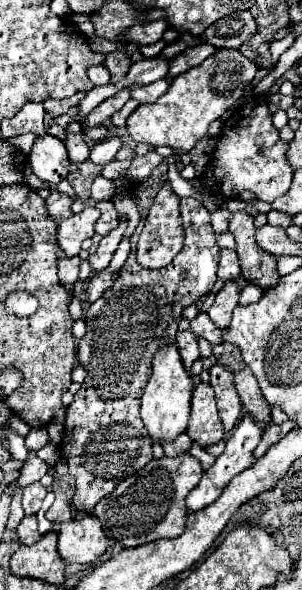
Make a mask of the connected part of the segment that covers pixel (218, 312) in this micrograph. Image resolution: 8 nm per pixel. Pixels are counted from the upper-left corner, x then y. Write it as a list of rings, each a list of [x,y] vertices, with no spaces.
[[[228,281],[224,289],[216,295],[212,307],[208,309],[208,315],[218,329],[226,329],[230,325],[230,317],[236,305],[238,305],[238,285],[236,281]]]

